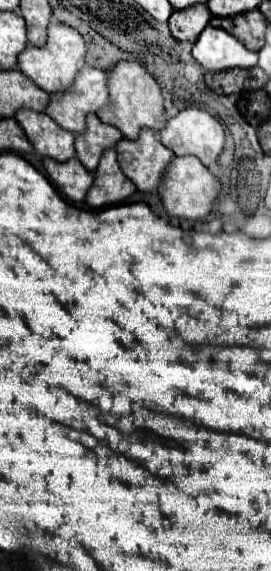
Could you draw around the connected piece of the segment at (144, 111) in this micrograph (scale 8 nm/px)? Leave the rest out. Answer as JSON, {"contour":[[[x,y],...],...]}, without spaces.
{"contour":[[[119,60],[107,78],[109,78],[109,108],[101,108],[101,112],[97,112],[97,116],[105,124],[119,128],[121,134],[131,140],[137,138],[137,132],[143,126],[147,126],[155,132],[159,132],[165,126],[167,118],[163,114],[161,88],[159,88],[157,80],[139,62]]]}

